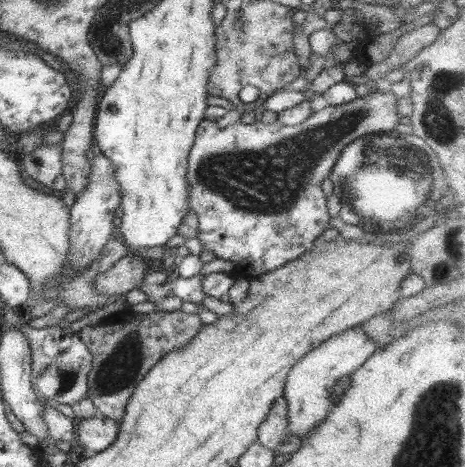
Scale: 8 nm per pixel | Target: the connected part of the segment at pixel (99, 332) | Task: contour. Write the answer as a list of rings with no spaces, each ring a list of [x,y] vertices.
[[[123,310],[113,314],[111,319],[98,325],[86,326],[79,332],[80,339],[93,355],[91,372],[87,375],[86,396],[95,406],[97,415],[121,424],[125,408],[135,387],[144,376],[169,351],[181,348],[193,340],[197,331],[205,325],[198,314],[153,311],[143,314]]]

